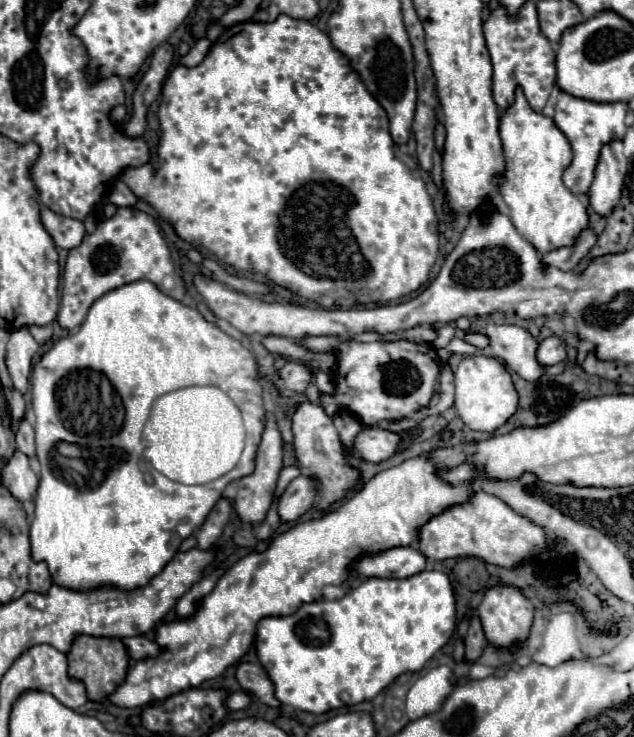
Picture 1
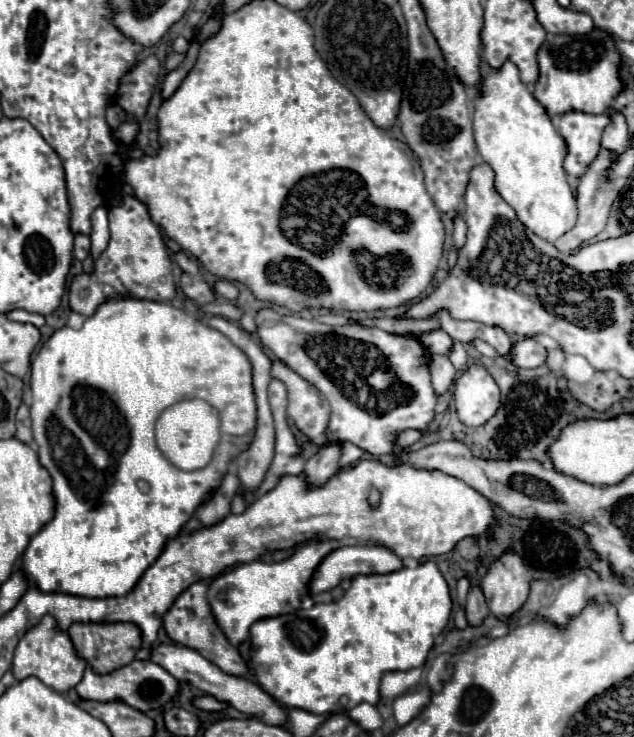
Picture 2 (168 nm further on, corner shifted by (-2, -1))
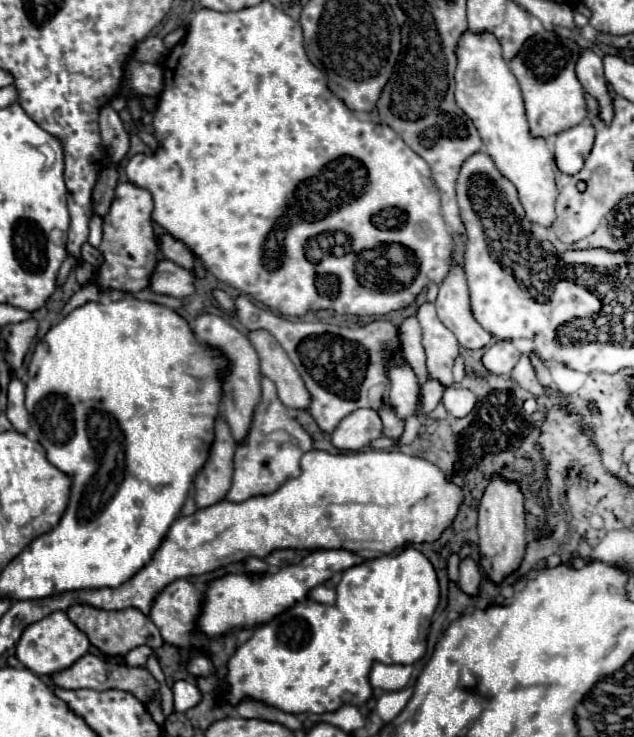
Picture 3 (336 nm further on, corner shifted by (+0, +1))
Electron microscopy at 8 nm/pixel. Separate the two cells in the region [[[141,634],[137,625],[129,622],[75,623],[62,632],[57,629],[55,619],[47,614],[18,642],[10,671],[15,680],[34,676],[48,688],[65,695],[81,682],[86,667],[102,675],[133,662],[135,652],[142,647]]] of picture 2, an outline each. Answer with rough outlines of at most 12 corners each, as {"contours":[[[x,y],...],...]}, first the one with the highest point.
{"contours":[[[47,614],[18,642],[10,671],[65,695],[86,662]],[[129,622],[75,623],[77,656],[101,675],[133,662],[142,633]]]}

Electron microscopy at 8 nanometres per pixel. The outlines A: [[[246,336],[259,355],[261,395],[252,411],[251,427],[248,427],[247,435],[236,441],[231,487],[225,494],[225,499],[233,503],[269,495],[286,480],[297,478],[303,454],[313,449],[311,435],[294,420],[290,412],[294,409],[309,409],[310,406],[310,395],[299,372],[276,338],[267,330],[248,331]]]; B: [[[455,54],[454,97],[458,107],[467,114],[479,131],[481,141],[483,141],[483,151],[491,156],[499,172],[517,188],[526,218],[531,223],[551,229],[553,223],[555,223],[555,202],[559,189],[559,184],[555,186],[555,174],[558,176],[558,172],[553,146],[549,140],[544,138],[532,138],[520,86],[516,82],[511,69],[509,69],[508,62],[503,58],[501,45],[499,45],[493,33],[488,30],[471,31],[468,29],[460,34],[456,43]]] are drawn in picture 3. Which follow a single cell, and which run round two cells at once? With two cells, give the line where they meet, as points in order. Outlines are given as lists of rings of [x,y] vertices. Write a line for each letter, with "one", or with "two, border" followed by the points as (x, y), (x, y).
A: two, border (262, 377), (268, 377), (273, 382), (278, 399), (289, 411)
B: one

